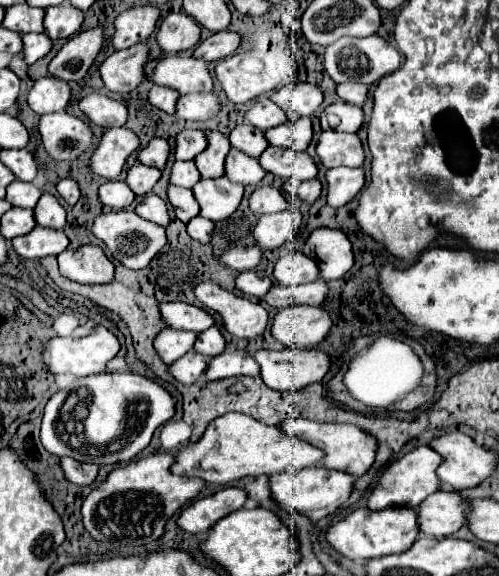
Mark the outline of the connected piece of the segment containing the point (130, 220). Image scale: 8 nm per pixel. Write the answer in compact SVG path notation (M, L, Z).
M127 208L127 210L111 210L111 212L105 212L105 214L97 216L95 224L93 224L93 234L99 240L105 242L105 246L109 248L109 252L113 254L115 260L119 260L123 266L127 266L131 270L145 268L167 242L163 226L151 224L149 220L143 220L131 208Z

